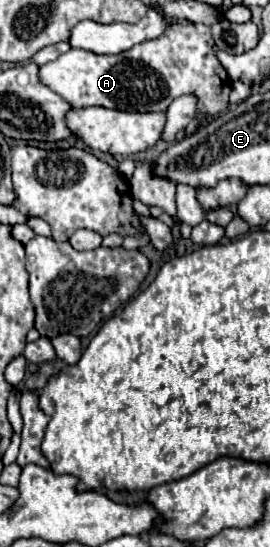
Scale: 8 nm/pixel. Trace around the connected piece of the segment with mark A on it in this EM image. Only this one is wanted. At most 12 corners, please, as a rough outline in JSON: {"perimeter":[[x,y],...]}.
{"perimeter":[[168,21],[118,55],[70,49],[40,81],[74,107],[226,109],[210,27]]}

